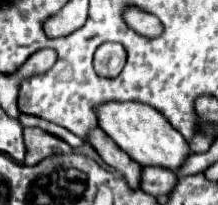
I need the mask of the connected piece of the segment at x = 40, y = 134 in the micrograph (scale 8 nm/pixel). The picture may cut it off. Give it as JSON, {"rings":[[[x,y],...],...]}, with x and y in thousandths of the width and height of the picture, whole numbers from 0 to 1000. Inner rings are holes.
{"rings":[[[115,624],[106,663],[115,663],[115,712],[124,712],[124,761],[115,761],[124,810],[170,800],[234,751],[326,751],[335,741],[335,722],[298,683],[243,673],[206,654],[206,634]]]}

